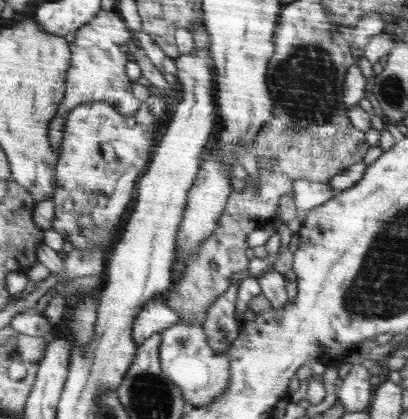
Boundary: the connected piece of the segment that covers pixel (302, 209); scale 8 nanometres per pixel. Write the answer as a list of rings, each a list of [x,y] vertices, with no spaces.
[[[295,180],[293,184],[293,199],[296,204],[297,218],[303,222],[307,213],[315,207],[321,206],[335,196],[328,182],[313,182],[310,180]]]

